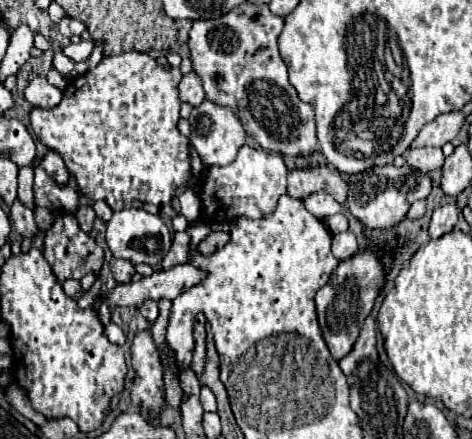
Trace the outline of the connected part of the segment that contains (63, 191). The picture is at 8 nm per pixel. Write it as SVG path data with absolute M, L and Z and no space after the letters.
M37 166L35 176L35 204L45 206L51 210L65 210L65 212L77 212L79 206L79 192L71 186L59 186L51 182L47 172Z

